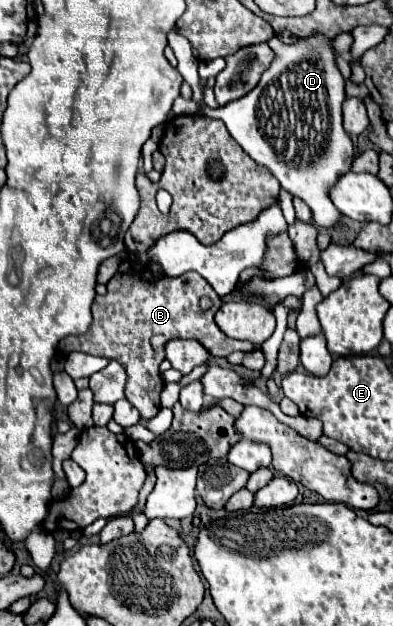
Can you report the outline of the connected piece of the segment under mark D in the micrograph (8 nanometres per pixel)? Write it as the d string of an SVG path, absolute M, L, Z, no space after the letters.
M272 35L268 45L274 49L276 59L248 95L218 109L199 107L194 99L178 97L172 111L176 115L193 115L202 109L206 117L222 119L238 145L258 165L266 167L282 189L300 197L310 207L316 227L338 227L342 215L328 197L328 187L350 171L354 147L342 127L344 77L336 69L334 49L320 35L290 45Z

